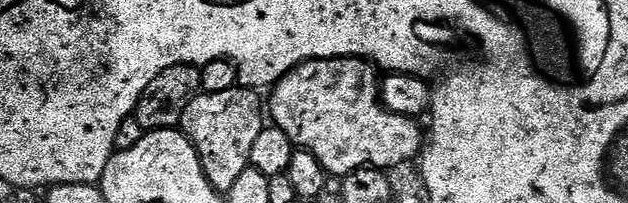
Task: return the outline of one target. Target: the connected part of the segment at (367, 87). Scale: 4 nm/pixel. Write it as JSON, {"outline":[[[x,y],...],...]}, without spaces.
{"outline":[[[350,57],[346,59],[311,59],[308,63],[302,63],[300,67],[294,67],[284,79],[280,79],[278,83],[274,84],[273,90],[270,92],[271,103],[269,99],[269,119],[274,126],[279,127],[288,135],[292,144],[296,148],[307,151],[313,157],[317,157],[317,161],[323,166],[324,172],[328,176],[344,177],[355,170],[359,170],[362,167],[375,167],[382,169],[394,169],[403,164],[410,164],[414,155],[415,158],[420,154],[421,148],[425,143],[425,135],[419,132],[419,127],[414,118],[410,115],[394,115],[392,111],[387,110],[383,105],[381,98],[381,83],[377,78],[375,80],[375,74],[377,74],[376,68],[372,66],[368,60],[365,59],[352,59]]]}

